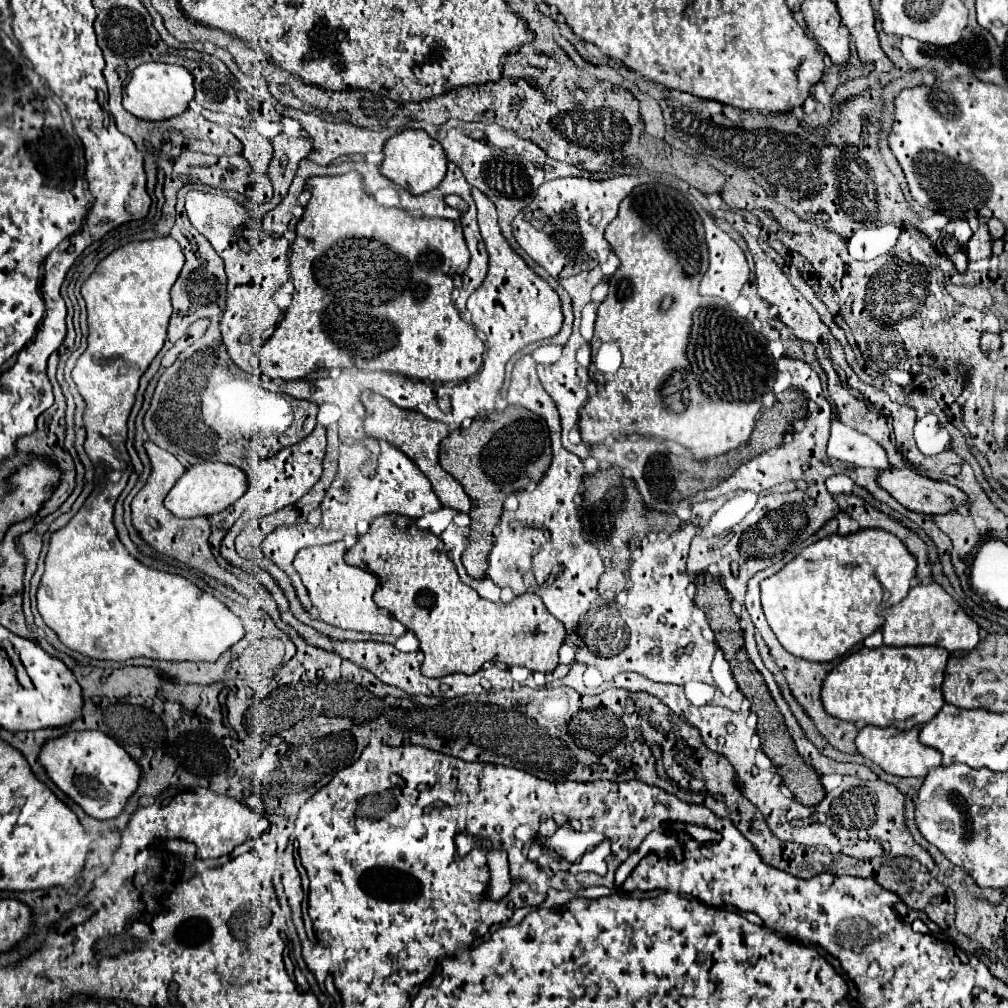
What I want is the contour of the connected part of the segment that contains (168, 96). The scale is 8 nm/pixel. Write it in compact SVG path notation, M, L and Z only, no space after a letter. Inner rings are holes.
M146 62L130 72L130 78L124 88L124 108L142 120L166 120L182 114L188 108L188 102L194 98L192 74L174 64Z

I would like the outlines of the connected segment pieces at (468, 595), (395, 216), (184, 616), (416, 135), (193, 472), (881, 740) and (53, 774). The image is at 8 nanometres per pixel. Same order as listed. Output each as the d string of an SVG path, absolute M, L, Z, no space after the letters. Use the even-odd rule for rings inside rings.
M380 516L370 524L370 530L358 538L358 542L346 552L346 564L358 566L372 572L378 578L380 588L374 592L374 602L386 608L396 620L400 620L408 630L412 630L424 652L422 674L428 678L442 678L448 674L474 674L484 662L504 662L508 666L526 666L532 672L552 672L558 666L558 650L564 642L564 626L560 620L546 612L540 596L526 592L516 596L512 602L492 602L478 596L476 590L462 584L454 562L444 550L444 542L428 530L420 530L408 516Z
M358 172L350 174L340 174L340 176L312 176L306 180L306 190L312 194L308 206L304 208L302 220L296 224L296 238L292 242L292 256L290 256L290 278L294 284L294 294L292 294L292 304L284 312L282 322L276 326L274 334L270 340L256 352L258 366L260 370L272 378L272 380L296 380L304 378L314 370L320 368L372 368L372 370L382 370L382 372L396 372L408 378L418 378L418 380L430 380L430 382L462 382L478 368L482 366L482 354L484 354L484 342L476 336L476 330L472 324L464 322L460 318L460 312L452 304L452 278L456 274L462 274L468 268L470 252L466 248L464 236L462 236L462 226L456 220L446 220L446 218L412 218L406 210L402 208L386 208L380 206L372 194L364 190L364 180Z
M172 236L130 242L106 256L96 266L94 274L82 284L82 296L88 308L90 336L86 352L78 358L72 370L72 380L76 382L78 392L86 402L84 450L96 466L96 488L86 498L78 514L68 522L68 526L52 534L50 550L46 556L46 572L42 576L36 598L40 616L44 618L46 626L50 626L58 634L62 644L90 658L128 660L144 656L154 660L214 662L230 646L244 638L242 620L216 596L200 590L196 584L178 574L148 568L136 558L132 558L124 544L118 540L118 532L112 522L114 502L132 474L132 462L124 448L126 420L134 406L138 380L164 344L168 320L172 316L170 288L174 286L174 280L178 280L184 262L184 252Z
M404 130L386 142L384 162L380 164L380 172L392 182L400 184L410 194L424 194L434 190L444 180L448 172L448 156L442 144L430 138L424 130Z
M200 462L190 466L182 478L174 484L174 488L164 498L164 506L178 518L194 518L194 516L212 516L226 506L234 504L246 492L248 478L246 474L224 462Z
M864 726L858 732L856 738L856 748L860 750L860 754L872 762L876 762L878 766L882 766L888 774L894 776L918 776L924 778L930 768L938 768L942 762L942 754L936 748L924 746L918 740L920 728L914 726L912 730L898 730L898 728L878 728L878 726Z
M94 730L68 732L44 742L38 762L66 796L70 796L88 816L98 820L116 818L122 812L126 800L134 794L140 776L138 764L126 754L126 750L104 732Z

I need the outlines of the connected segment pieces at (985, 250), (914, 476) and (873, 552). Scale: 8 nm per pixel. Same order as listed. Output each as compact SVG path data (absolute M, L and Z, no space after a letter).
M980 224L978 230L974 232L974 236L970 238L970 242L966 246L966 254L968 254L968 260L982 260L982 258L992 256L992 236L990 236L986 224Z
M884 470L880 472L878 476L878 484L888 490L902 506L914 510L914 512L920 512L920 514L926 514L926 516L938 516L938 514L948 514L948 512L956 512L956 506L970 506L968 504L968 496L952 486L952 484L946 484L946 482L936 482L932 478L926 478L914 470Z
M864 528L846 536L832 534L760 582L762 608L790 654L810 662L832 662L882 628L882 610L908 594L914 576L914 556L890 532Z

